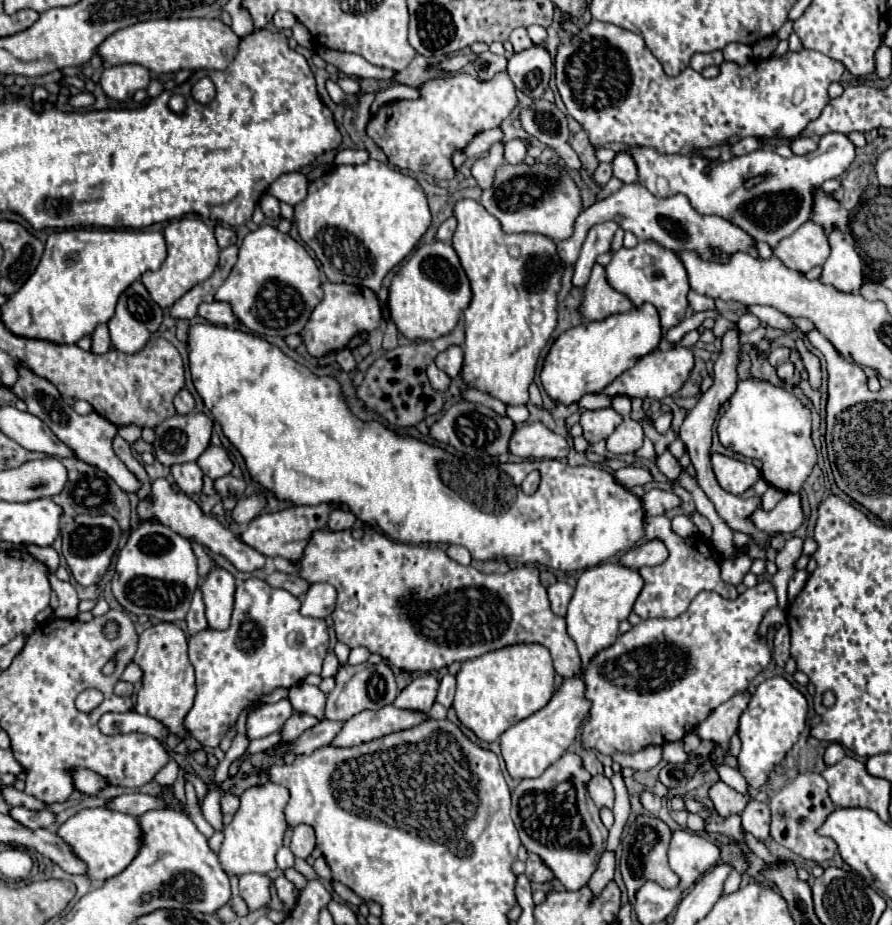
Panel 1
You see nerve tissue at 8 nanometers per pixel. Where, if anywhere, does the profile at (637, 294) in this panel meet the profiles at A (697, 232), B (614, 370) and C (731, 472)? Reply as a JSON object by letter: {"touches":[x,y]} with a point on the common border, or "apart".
{"A":{"touches":[659,244]},"B":{"touches":[656,313]},"C":"apart"}

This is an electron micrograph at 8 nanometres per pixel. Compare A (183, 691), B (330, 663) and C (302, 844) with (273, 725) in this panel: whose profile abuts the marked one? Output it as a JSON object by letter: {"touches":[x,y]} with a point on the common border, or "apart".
{"A":"apart","B":"apart","C":"apart"}

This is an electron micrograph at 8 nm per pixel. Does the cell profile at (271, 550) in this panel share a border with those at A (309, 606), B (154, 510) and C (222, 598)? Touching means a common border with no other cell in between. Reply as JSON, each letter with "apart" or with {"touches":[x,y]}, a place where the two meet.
{"A":"apart","B":{"touches":[253,548]},"C":"apart"}

